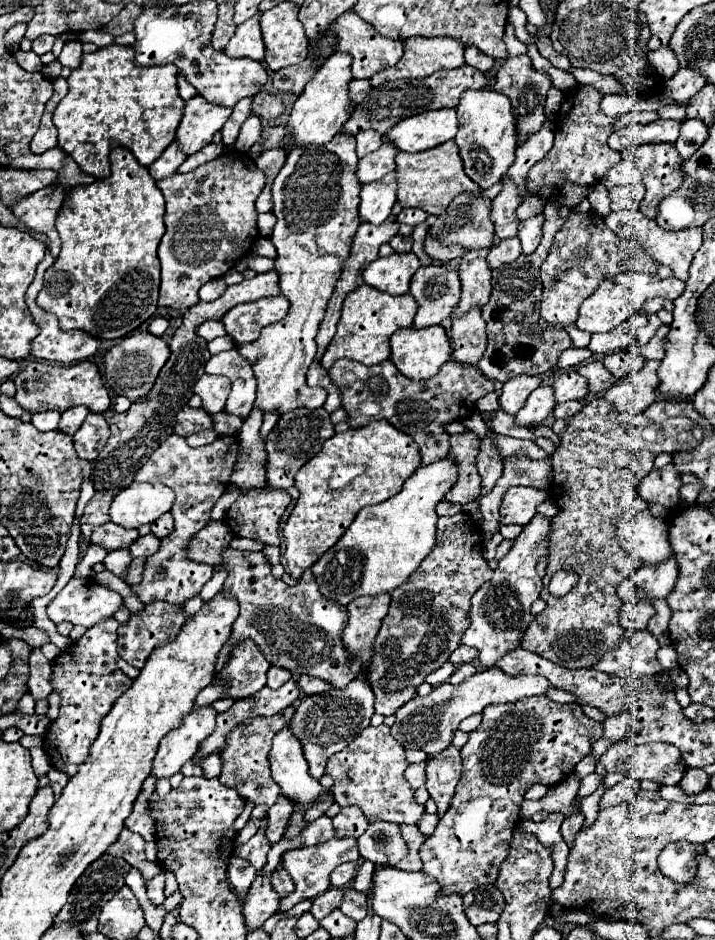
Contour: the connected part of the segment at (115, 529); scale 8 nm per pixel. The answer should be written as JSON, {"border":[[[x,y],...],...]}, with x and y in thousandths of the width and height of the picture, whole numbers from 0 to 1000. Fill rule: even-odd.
{"border":[[[158,555],[141,557],[136,562],[130,562],[124,577],[127,579],[138,579],[150,585],[164,585],[164,583],[180,583],[183,577],[189,577],[194,572],[192,564],[175,564],[172,560],[164,560]]]}

